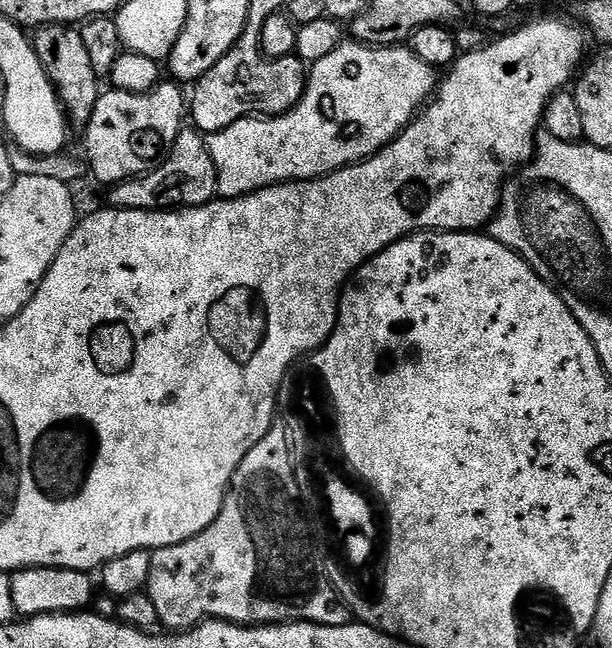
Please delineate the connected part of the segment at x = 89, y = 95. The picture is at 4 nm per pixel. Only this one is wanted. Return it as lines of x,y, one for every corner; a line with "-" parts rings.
47,24
45,28
35,29
31,42
32,48
38,54
38,62
42,62
48,80
56,88
56,96
64,108
69,125
77,130
87,128
94,114
94,106
102,95
102,80
97,76
94,66
90,66
90,57
82,42
79,27

